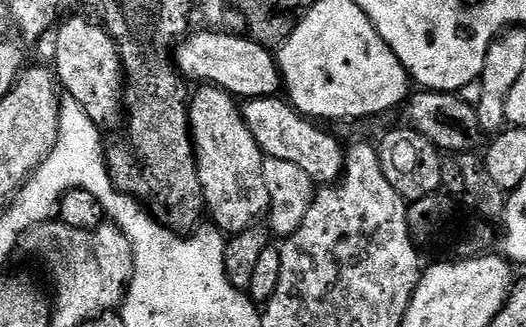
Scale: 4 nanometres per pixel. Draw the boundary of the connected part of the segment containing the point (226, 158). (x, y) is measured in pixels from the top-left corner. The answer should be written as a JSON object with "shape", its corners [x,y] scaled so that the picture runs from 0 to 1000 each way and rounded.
{"shape":[[[384,260],[367,281],[361,309],[361,416],[369,425],[369,477],[380,529],[380,566],[392,606],[392,645],[403,667],[405,691],[432,722],[452,719],[485,691],[490,670],[513,639],[510,575],[502,560],[502,477],[487,419],[471,394],[460,355],[454,306],[426,272]]]}

